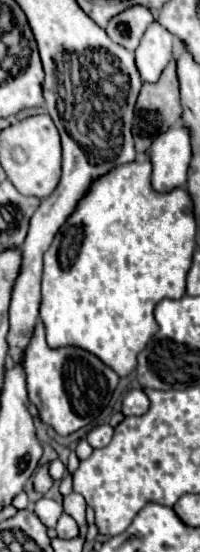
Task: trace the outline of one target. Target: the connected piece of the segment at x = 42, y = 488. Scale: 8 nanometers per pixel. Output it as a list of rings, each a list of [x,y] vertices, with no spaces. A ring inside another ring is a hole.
[[[44,464],[34,476],[34,490],[40,494],[46,494],[50,490],[50,486],[52,486],[52,478],[48,476],[48,464]]]

